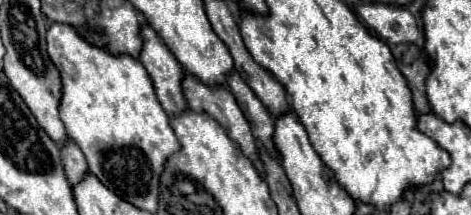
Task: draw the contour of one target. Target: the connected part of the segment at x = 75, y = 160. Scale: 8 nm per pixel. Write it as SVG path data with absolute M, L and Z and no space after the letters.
M68 141L68 145L62 149L62 163L64 163L70 185L78 185L78 181L82 181L90 173L86 165L86 157L74 141Z

